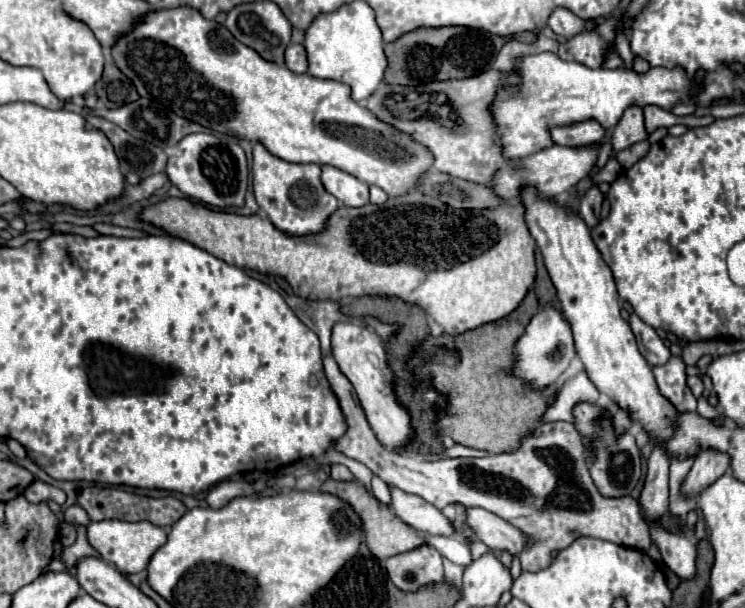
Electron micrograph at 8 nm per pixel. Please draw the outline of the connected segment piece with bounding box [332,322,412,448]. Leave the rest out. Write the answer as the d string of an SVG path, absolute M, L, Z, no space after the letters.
M352 322L336 324L334 332L332 332L332 356L334 356L336 364L340 366L342 374L354 386L358 400L362 404L362 410L366 412L366 418L368 418L370 428L374 430L376 438L384 446L390 446L390 448L404 446L412 436L410 414L396 402L396 396L392 390L394 376L392 376L392 370L388 368L382 338L376 336L366 326L358 326Z

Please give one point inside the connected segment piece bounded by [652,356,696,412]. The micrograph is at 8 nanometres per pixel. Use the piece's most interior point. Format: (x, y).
(671, 378)

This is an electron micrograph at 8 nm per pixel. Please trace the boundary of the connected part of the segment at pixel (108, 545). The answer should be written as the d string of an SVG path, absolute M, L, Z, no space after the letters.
M102 520L102 522L90 522L86 526L86 538L104 562L112 564L120 574L128 576L128 574L142 572L148 566L148 560L152 558L152 552L156 552L156 548L160 548L160 544L164 544L166 532L162 528L156 528L150 522Z

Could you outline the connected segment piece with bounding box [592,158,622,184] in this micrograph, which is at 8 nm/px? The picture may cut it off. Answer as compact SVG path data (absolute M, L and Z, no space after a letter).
M610 158L608 160L608 164L604 166L604 168L600 168L600 172L596 172L594 176L592 176L592 184L600 184L600 182L612 182L618 174L620 174L620 164L614 160L614 158Z

